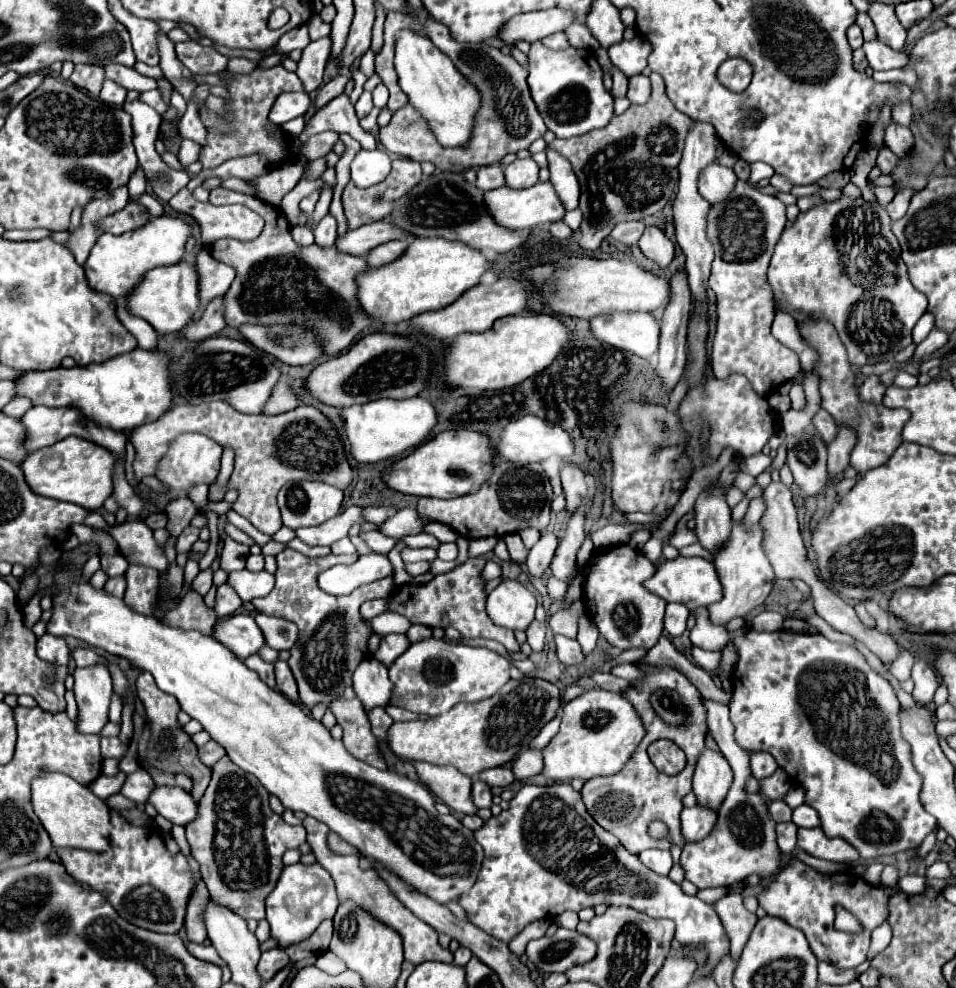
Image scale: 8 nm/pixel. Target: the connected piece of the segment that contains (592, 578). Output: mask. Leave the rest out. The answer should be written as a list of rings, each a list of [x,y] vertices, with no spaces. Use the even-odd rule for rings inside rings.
[[[615,545],[595,553],[593,565],[585,579],[585,597],[601,637],[611,647],[621,651],[643,647],[649,651],[659,641],[667,603],[643,587],[643,581],[653,573],[655,565],[641,551],[633,551],[629,545]]]

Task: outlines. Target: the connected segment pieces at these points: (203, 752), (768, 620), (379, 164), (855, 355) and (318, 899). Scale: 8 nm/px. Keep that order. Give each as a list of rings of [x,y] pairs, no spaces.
[[[209,741],[209,743],[205,743],[205,745],[199,749],[199,759],[201,759],[207,767],[213,767],[213,763],[219,761],[221,757],[225,757],[225,749],[223,749],[219,743],[215,743],[215,741]]]
[[[763,611],[751,619],[751,629],[755,631],[779,631],[783,627],[785,617],[775,611]]]
[[[359,151],[351,163],[351,181],[357,187],[371,187],[381,183],[391,171],[391,159],[385,151]]]
[[[841,195],[835,201],[823,201],[809,211],[799,213],[775,245],[769,265],[769,285],[775,305],[791,313],[795,321],[809,315],[831,321],[855,367],[881,361],[891,363],[901,349],[911,345],[911,329],[927,309],[927,297],[919,293],[907,277],[907,267],[901,259],[899,241],[891,231],[887,209],[873,201],[865,201],[861,195]]]
[[[287,865],[277,881],[277,887],[267,897],[267,921],[271,925],[271,937],[279,941],[279,947],[287,947],[305,941],[321,921],[333,919],[337,911],[337,893],[331,875],[319,865]]]

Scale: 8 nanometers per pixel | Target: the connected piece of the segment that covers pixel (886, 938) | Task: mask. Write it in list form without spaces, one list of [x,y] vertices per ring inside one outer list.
[[[888,922],[883,923],[871,934],[871,943],[868,951],[868,960],[871,961],[889,945],[892,938],[892,929]]]

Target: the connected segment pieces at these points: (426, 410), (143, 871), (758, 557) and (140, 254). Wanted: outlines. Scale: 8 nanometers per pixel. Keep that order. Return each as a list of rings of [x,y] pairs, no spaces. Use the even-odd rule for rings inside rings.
[[[425,397],[415,399],[377,399],[365,405],[343,409],[345,433],[351,443],[351,453],[359,463],[377,463],[403,455],[407,449],[419,447],[431,429],[437,425],[437,411]]]
[[[111,809],[111,851],[103,855],[95,851],[57,853],[75,881],[103,893],[115,911],[129,923],[157,933],[177,933],[183,927],[187,899],[191,899],[191,889],[195,889],[195,875],[191,875],[191,867],[183,853],[169,853],[155,825],[133,825],[121,811]]]
[[[741,521],[733,523],[733,533],[729,537],[729,541],[725,543],[725,547],[721,551],[715,553],[715,569],[717,569],[717,577],[721,581],[723,587],[723,599],[709,605],[709,619],[715,625],[727,625],[733,617],[745,617],[749,611],[753,611],[755,607],[763,605],[765,597],[769,595],[771,587],[773,587],[773,567],[767,559],[767,555],[763,553],[763,531],[759,525],[753,527],[751,533],[745,531]]]
[[[171,215],[153,217],[143,227],[139,227],[135,231],[127,231],[123,235],[105,233],[97,239],[97,243],[91,249],[91,255],[85,263],[87,281],[95,291],[125,299],[143,281],[143,275],[149,269],[179,263],[185,253],[185,245],[187,245],[189,237],[191,237],[191,225],[187,221],[183,221],[179,217],[171,217]]]

